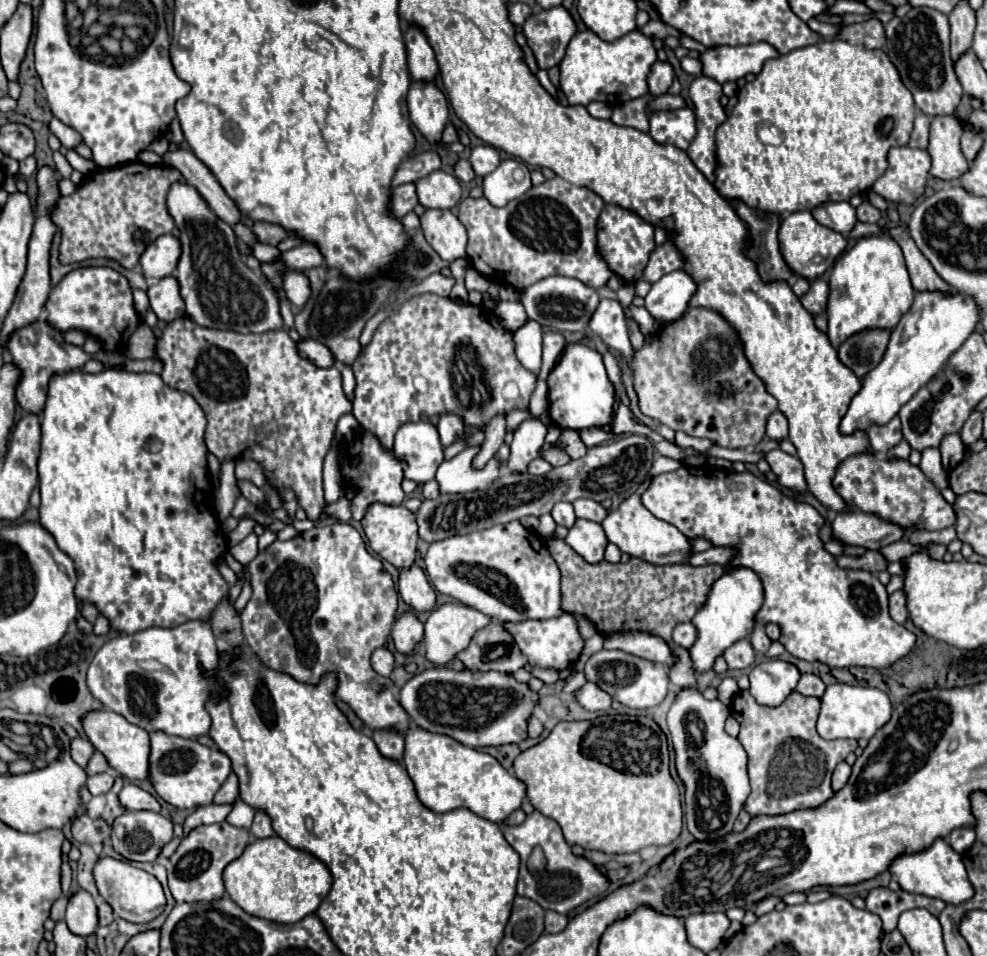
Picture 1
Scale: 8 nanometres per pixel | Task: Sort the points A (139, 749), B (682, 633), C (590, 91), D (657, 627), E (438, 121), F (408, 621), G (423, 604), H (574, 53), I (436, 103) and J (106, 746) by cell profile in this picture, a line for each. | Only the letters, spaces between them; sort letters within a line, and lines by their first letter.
A J
B
C H
D
E I
F
G

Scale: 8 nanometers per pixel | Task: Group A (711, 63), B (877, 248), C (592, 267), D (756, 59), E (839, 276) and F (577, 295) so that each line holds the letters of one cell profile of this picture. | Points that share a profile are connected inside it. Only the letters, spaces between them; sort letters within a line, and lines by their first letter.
A D
B E
C
F

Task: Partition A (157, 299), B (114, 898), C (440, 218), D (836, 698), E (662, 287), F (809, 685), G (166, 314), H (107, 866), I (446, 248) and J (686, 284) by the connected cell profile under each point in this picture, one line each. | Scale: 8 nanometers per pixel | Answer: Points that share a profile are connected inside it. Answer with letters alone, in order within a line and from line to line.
A G
B H
C I
D
E J
F

